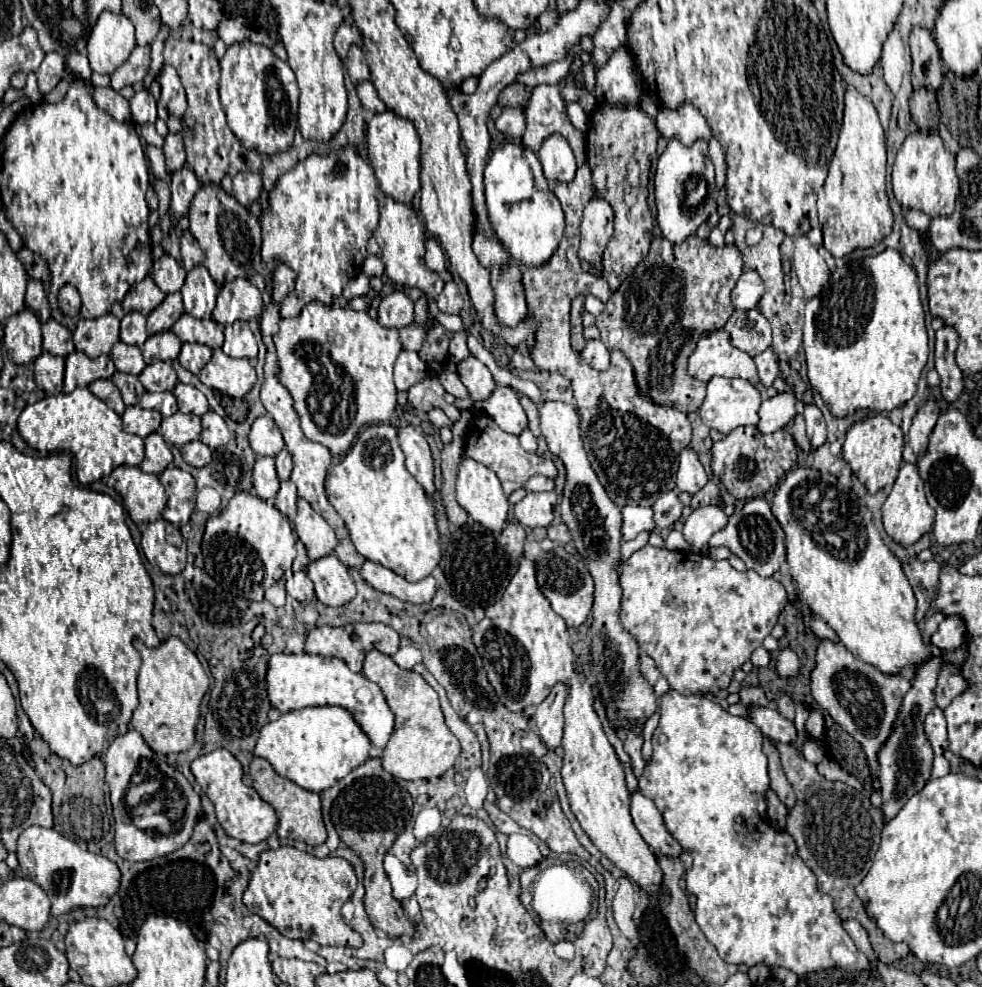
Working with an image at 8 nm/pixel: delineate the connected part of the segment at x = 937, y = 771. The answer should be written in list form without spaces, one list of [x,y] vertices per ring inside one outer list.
[[[943,755],[935,757],[935,759],[933,759],[931,777],[943,777],[943,775],[947,775],[947,773],[949,773],[949,761],[947,761]]]

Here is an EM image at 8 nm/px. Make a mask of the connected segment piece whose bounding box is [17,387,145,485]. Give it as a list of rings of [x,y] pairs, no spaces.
[[[77,387],[73,393],[47,395],[41,401],[27,405],[19,415],[17,429],[27,445],[37,451],[71,453],[81,485],[107,477],[119,465],[137,467],[145,459],[143,439],[125,433],[121,417],[101,399],[97,399],[87,387]]]

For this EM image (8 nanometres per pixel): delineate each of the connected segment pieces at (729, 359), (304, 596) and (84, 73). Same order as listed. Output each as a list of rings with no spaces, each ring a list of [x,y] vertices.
[[[725,329],[707,331],[689,357],[689,375],[707,383],[711,377],[741,377],[751,385],[759,383],[753,357],[731,345]]]
[[[301,573],[301,575],[291,575],[289,579],[287,579],[287,593],[289,595],[293,595],[297,601],[301,601],[301,603],[309,603],[309,601],[315,601],[315,591],[313,591],[313,587],[311,587],[311,581],[309,581],[309,577],[305,575],[305,573]]]
[[[71,53],[67,57],[67,67],[73,71],[75,77],[79,77],[83,81],[91,79],[91,67],[89,67],[87,55],[83,55],[83,53]]]

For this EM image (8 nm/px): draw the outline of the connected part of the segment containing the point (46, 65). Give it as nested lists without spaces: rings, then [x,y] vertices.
[[[47,53],[43,59],[41,69],[37,71],[37,83],[39,83],[39,93],[45,97],[51,89],[59,83],[59,79],[63,77],[63,57],[59,53]]]

